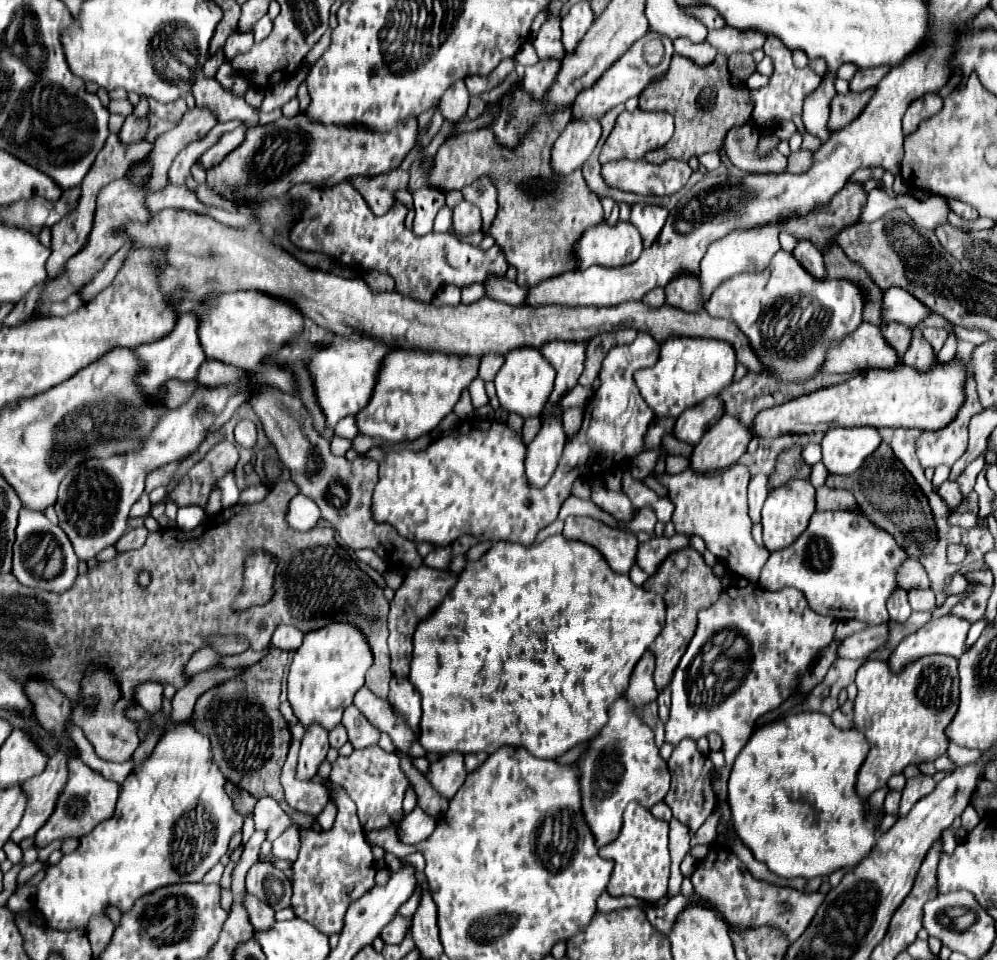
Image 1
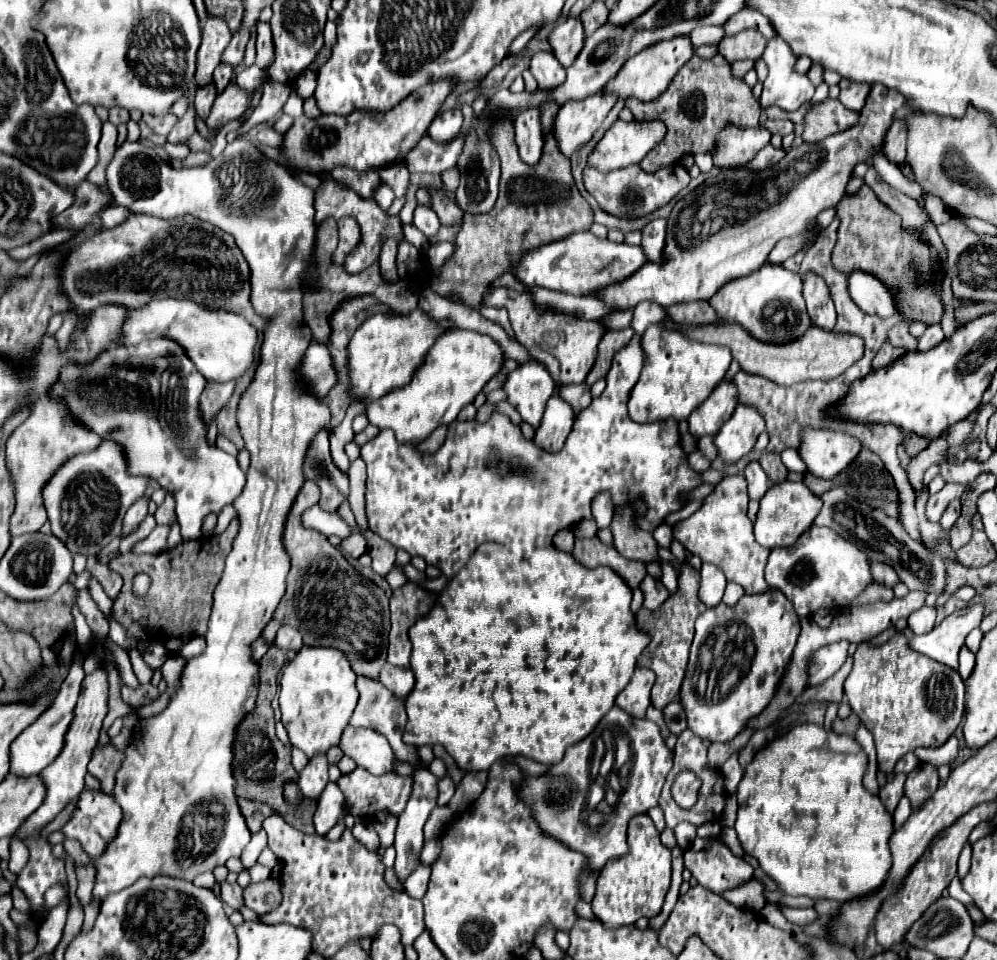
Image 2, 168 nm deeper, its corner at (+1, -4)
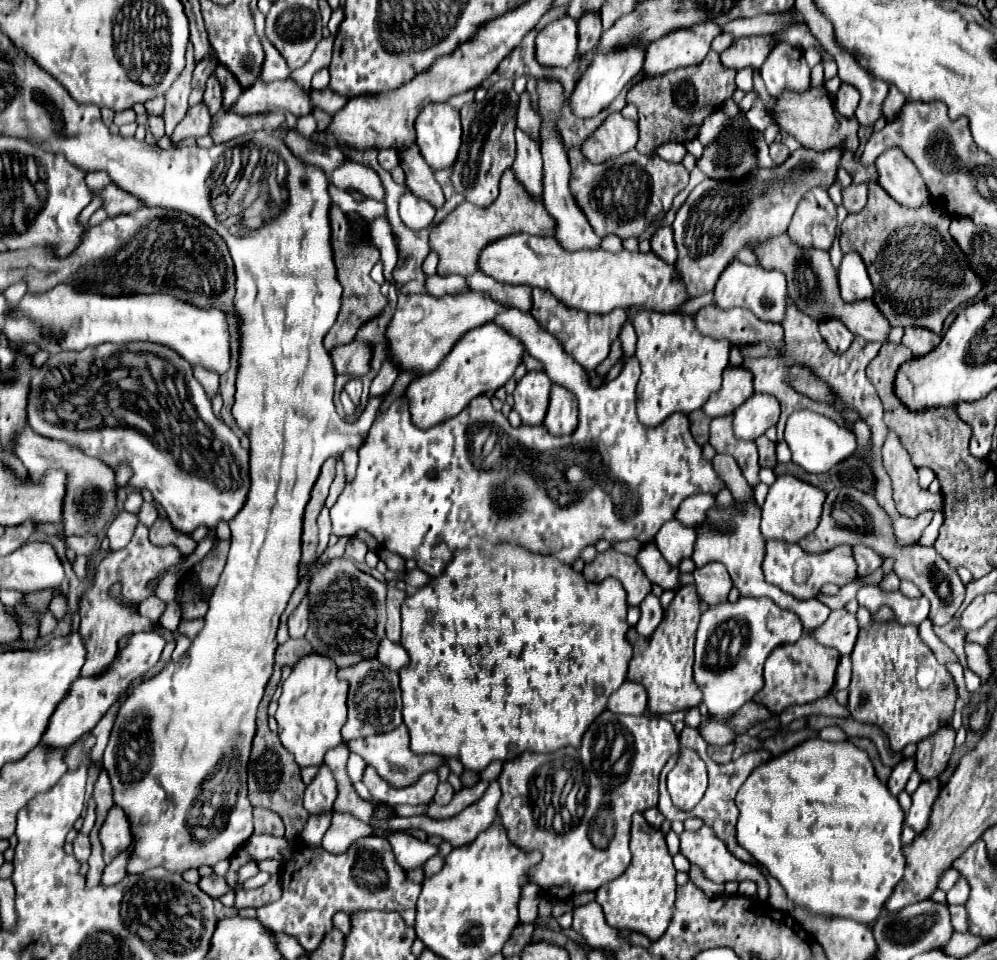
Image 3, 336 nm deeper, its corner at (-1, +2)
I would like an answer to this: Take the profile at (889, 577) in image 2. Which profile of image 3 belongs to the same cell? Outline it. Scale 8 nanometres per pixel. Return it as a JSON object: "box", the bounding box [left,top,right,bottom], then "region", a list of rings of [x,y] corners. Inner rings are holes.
{"box":[854,545,882,575],"region":[[[856,545],[854,547],[854,557],[856,557],[856,563],[858,563],[858,573],[860,575],[868,575],[872,571],[876,571],[878,567],[882,567],[882,557],[868,549],[866,545]]]}

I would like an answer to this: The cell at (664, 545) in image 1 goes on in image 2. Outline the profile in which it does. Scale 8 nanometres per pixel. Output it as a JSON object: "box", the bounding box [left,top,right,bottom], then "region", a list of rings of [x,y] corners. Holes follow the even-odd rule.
{"box":[640,575,670,611],"region":[[[646,575],[646,579],[642,581],[640,589],[644,593],[644,603],[642,605],[646,609],[650,609],[650,611],[656,611],[670,597],[670,593],[666,591],[666,587],[660,581],[654,581],[650,575]]]}

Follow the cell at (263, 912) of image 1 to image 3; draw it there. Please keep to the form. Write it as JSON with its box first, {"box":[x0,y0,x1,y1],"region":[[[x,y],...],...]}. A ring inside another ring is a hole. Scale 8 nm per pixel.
{"box":[198,877,234,897],"region":[[[202,877],[198,885],[200,885],[200,889],[204,889],[204,893],[208,893],[210,897],[222,897],[222,895],[234,891],[234,889],[226,883],[226,879],[216,879],[216,877]]]}

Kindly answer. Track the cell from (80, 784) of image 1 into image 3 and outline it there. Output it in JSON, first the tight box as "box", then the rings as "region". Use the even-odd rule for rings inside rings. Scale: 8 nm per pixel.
{"box":[98,805,132,863],"region":[[[112,805],[112,809],[108,811],[108,815],[100,827],[98,837],[100,837],[102,849],[104,849],[106,863],[110,863],[118,853],[122,853],[130,847],[130,843],[132,843],[130,823],[128,823],[128,817],[122,807]]]}

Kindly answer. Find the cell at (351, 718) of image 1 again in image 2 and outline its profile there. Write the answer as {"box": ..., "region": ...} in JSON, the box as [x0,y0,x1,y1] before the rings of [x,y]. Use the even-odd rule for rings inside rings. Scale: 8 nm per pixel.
{"box":[340,727,394,775],"region":[[[346,727],[340,739],[340,749],[372,775],[390,773],[394,767],[394,753],[388,739],[376,731]]]}

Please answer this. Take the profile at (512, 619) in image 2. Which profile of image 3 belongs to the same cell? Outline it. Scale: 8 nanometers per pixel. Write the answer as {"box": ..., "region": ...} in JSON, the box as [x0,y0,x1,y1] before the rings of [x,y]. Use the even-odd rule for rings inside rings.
{"box":[400,545,632,773],"region":[[[496,545],[490,549],[462,549],[454,555],[452,563],[440,577],[430,579],[428,585],[420,587],[416,593],[406,597],[402,607],[402,641],[400,645],[410,655],[410,665],[400,671],[402,689],[402,717],[410,733],[410,749],[414,753],[436,753],[442,757],[458,759],[464,769],[480,773],[488,763],[500,759],[508,761],[520,751],[530,753],[552,753],[562,747],[578,747],[584,731],[592,721],[606,709],[610,695],[626,681],[628,661],[632,659],[632,643],[626,639],[626,591],[622,583],[614,577],[602,583],[586,581],[582,573],[574,571],[570,565],[558,561],[554,555],[532,553],[528,549],[512,545]]]}

